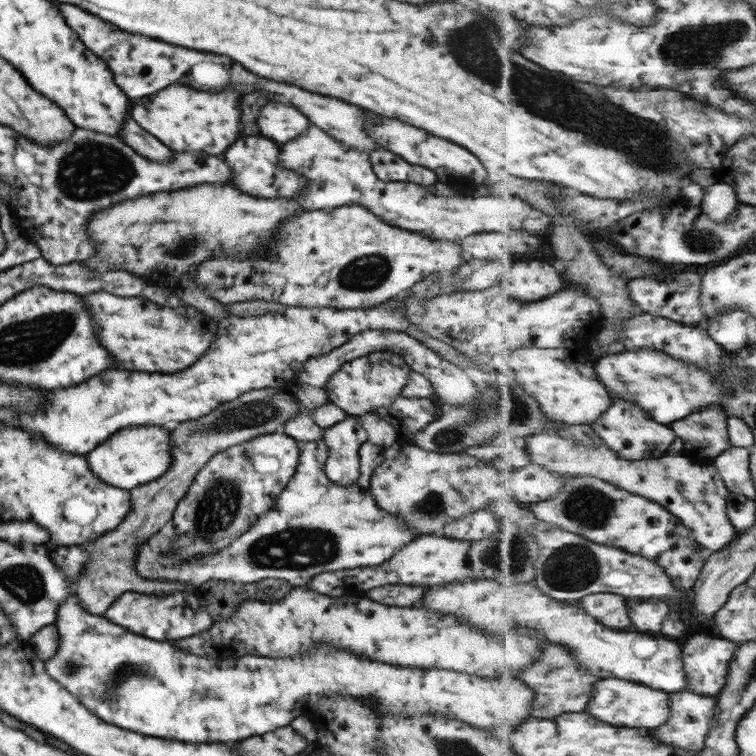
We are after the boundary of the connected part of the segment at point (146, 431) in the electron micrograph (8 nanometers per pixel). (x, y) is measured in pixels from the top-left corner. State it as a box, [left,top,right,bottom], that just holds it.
[86,426,171,491]

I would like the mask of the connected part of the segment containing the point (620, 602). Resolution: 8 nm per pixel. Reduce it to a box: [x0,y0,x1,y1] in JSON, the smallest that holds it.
[581,593,631,630]

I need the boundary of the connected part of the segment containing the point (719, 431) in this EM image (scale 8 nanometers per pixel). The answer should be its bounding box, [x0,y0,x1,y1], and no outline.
[671,405,732,462]

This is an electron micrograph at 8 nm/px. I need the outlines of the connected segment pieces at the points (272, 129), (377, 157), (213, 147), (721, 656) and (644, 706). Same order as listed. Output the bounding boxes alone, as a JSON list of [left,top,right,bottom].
[[255,102,309,145],[368,150,435,187],[129,86,241,156],[683,633,739,696],[587,678,672,729]]

